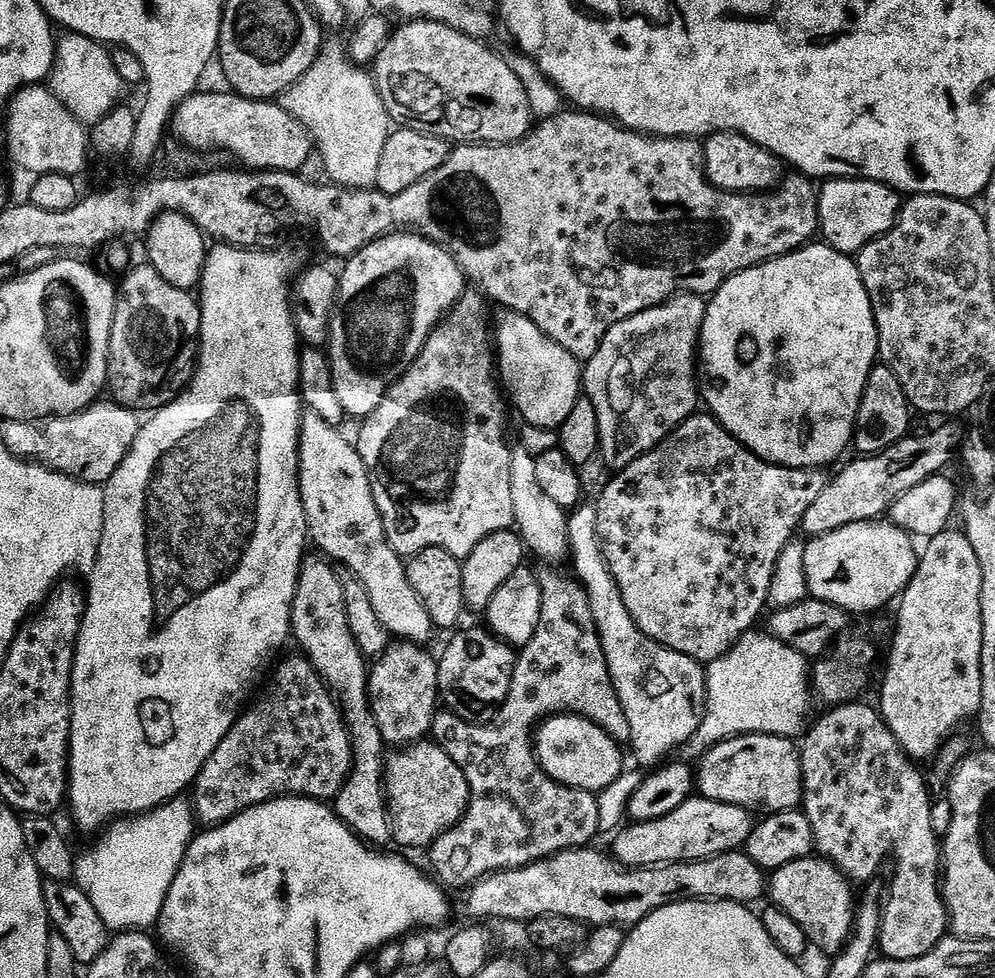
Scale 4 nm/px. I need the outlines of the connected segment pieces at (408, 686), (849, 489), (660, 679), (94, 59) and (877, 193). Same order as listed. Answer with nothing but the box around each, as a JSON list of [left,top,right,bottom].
[[368,642,440,746],[799,422,962,537],[568,502,707,765],[50,34,122,126],[818,178,901,257]]

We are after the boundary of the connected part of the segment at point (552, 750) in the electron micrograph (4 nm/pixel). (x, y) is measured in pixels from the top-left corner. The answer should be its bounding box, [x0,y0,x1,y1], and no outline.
[534,714,625,794]

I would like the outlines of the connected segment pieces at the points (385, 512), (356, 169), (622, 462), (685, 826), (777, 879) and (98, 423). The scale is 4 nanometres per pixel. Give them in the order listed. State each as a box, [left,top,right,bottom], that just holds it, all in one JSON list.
[[358,299,516,558],[282,51,394,189],[582,294,708,470],[614,798,754,868],[770,858,854,954],[2,400,142,485]]

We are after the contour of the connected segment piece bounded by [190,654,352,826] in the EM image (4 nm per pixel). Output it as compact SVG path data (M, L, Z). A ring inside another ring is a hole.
M295 655L286 657L284 661L281 659L275 665L276 673L274 668L267 677L268 685L267 680L263 685L264 693L260 697L257 695L241 711L226 738L218 742L214 754L210 754L202 766L190 789L190 803L195 819L199 823L201 820L204 826L224 824L240 812L268 800L277 800L280 796L307 796L310 800L321 802L335 801L352 773L352 740L348 737L348 723L340 711L337 697L316 673L308 657Z

